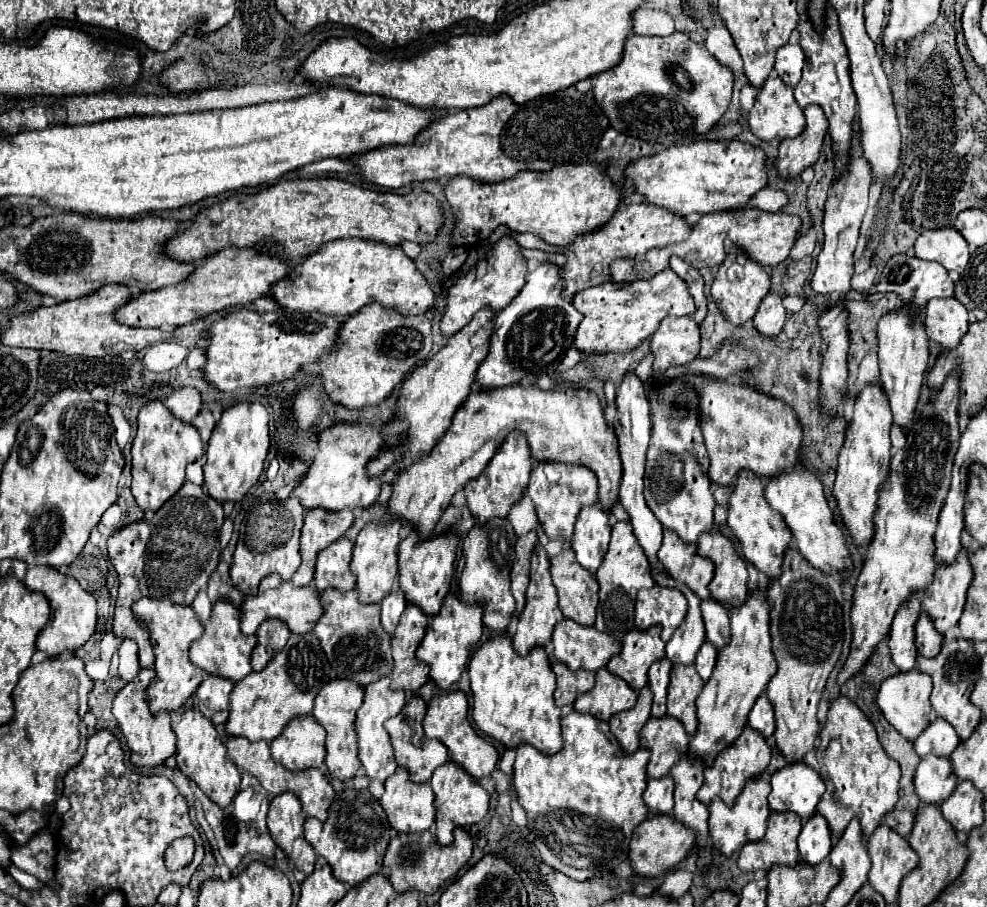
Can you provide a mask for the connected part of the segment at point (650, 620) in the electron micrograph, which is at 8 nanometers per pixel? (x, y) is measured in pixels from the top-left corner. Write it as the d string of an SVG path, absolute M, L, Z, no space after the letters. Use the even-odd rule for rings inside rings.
M654 586L638 592L636 600L636 628L646 630L650 626L662 626L662 640L668 642L674 630L686 620L688 602L678 588Z

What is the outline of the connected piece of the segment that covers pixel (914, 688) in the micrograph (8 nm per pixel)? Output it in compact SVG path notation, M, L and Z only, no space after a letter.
M916 668L910 672L900 672L896 676L890 676L882 682L878 692L878 706L884 714L884 718L906 738L916 740L916 736L922 734L922 730L932 720L932 704L930 704L930 692L932 692L932 678L918 672Z

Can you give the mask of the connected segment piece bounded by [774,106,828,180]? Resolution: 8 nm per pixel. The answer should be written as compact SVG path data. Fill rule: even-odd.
M818 106L804 110L806 130L798 138L784 138L778 146L778 158L774 162L782 180L800 176L802 170L814 166L820 156L822 140L828 130L826 116Z

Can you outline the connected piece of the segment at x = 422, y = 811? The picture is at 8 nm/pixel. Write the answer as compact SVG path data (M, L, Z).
M398 768L386 780L386 792L380 802L390 826L398 832L422 832L434 826L436 808L430 784L412 782L404 768Z

